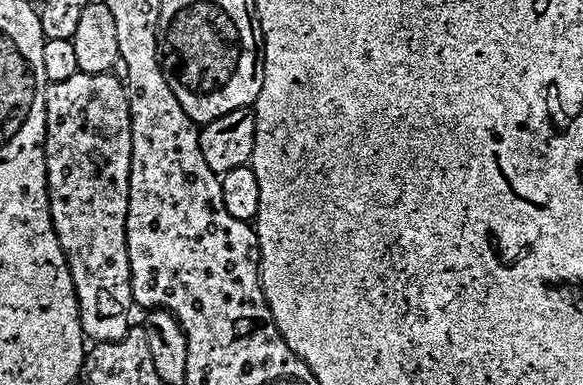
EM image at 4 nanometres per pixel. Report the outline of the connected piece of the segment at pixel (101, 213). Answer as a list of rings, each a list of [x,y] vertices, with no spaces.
[[[79,71],[73,73],[68,79],[53,82],[46,91],[46,190],[50,192],[50,218],[72,275],[83,334],[94,343],[120,339],[132,327],[130,309],[132,310],[134,292],[130,286],[130,264],[128,263],[128,247],[126,246],[126,216],[128,215],[128,199],[130,198],[130,156],[132,155],[130,98],[125,84],[119,78],[117,81],[114,76],[113,72],[84,73]]]

